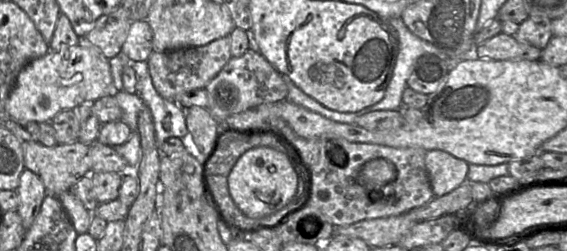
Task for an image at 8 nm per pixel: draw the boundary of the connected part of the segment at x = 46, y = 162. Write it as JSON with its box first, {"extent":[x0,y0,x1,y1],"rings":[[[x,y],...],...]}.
{"extent":[22,141,90,194],"rings":[[[36,141],[22,142],[24,166],[43,182],[47,194],[68,191],[85,175],[90,175],[89,145],[79,141],[46,147]]]}

